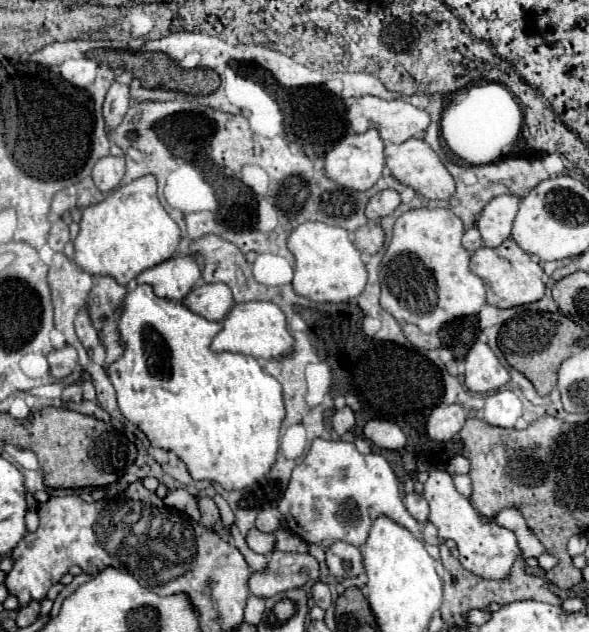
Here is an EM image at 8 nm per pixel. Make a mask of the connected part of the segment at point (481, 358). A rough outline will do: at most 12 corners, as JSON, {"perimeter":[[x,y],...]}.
{"perimeter":[[489,344],[465,358],[465,384],[485,394],[511,380]]}

